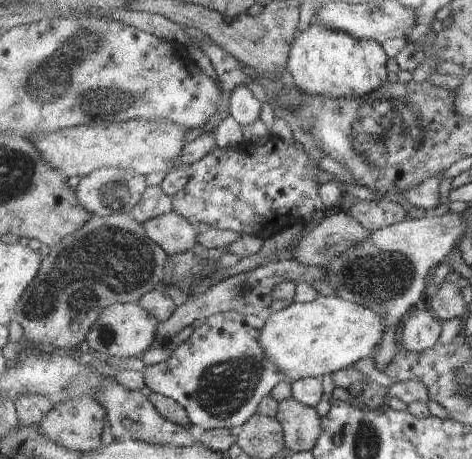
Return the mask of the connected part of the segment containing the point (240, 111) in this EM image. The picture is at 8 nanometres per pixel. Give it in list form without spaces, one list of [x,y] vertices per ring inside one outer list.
[[[245,85],[236,87],[230,95],[229,101],[231,116],[241,126],[241,129],[250,127],[250,125],[260,120],[263,103],[260,103],[256,99],[256,95]]]

